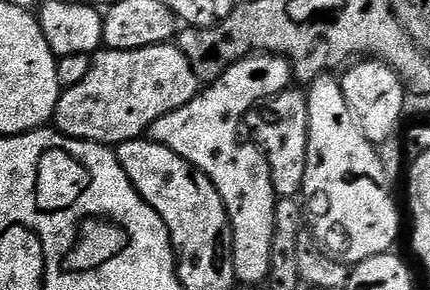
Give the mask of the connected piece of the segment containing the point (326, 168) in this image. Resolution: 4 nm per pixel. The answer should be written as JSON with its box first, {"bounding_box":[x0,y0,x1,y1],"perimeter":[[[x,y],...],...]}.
{"bounding_box":[301,73,399,264],"perimeter":[[[334,73],[320,74],[306,87],[307,115],[309,116],[309,156],[305,168],[305,184],[301,195],[305,218],[315,241],[336,262],[354,264],[364,262],[378,254],[388,253],[399,238],[399,210],[391,195],[391,182],[378,154],[376,143],[361,132],[349,104],[345,104],[342,81]]]}

